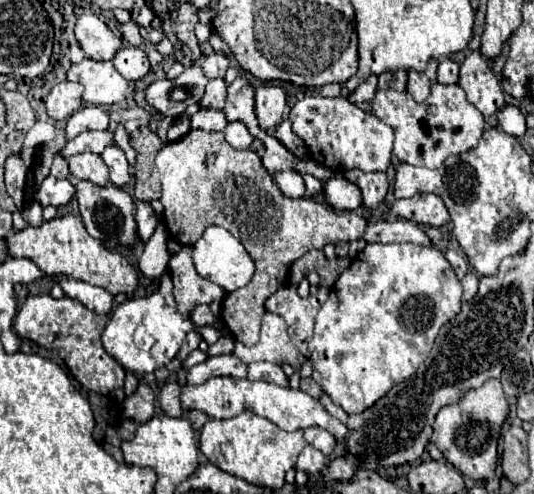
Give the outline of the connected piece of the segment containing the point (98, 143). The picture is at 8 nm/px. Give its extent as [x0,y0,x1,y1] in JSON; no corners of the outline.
[59,129,115,159]

